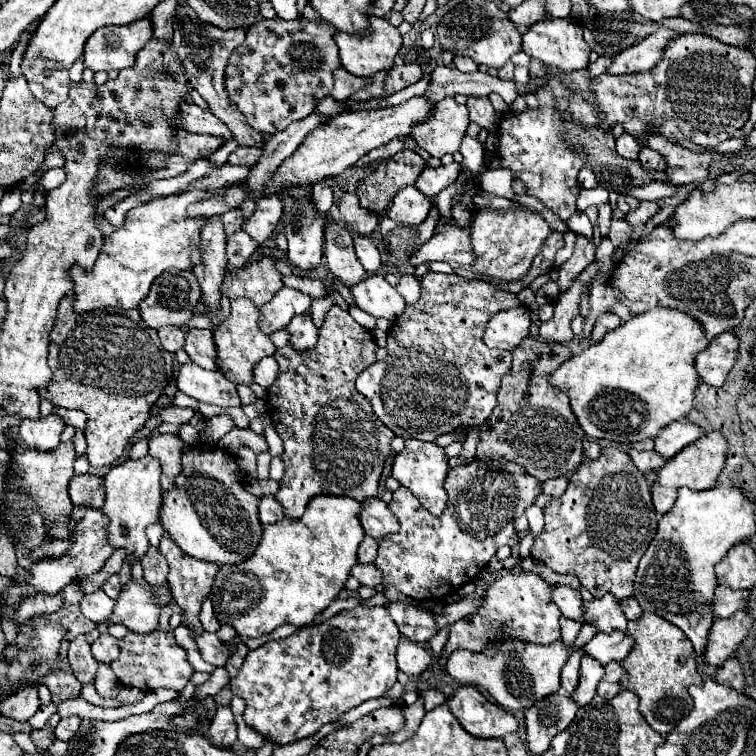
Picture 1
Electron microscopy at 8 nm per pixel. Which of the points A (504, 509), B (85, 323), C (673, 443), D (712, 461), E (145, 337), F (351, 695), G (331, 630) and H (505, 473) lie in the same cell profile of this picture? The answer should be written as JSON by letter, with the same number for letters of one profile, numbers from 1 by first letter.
{"A":1,"B":2,"C":3,"D":4,"E":2,"F":5,"G":5,"H":1}

